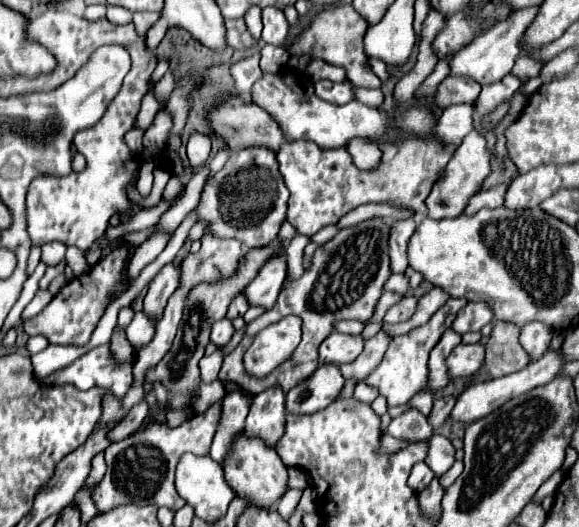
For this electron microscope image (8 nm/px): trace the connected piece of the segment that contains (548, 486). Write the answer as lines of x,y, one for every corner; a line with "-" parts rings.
556,471
548,481
544,481
544,485
540,485
540,489
536,491
536,497
532,497
532,501
536,501
536,503
542,503
542,499
546,497
546,495
552,495
556,489
558,489
558,485
560,485
560,481
562,481
562,471

